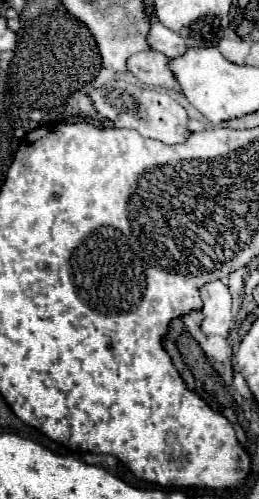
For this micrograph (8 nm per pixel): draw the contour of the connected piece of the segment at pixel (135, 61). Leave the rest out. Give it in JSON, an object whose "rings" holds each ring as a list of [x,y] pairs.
{"rings":[[[143,51],[133,55],[127,61],[127,67],[143,85],[181,91],[173,71],[169,69],[169,61],[171,59],[159,51]]]}

